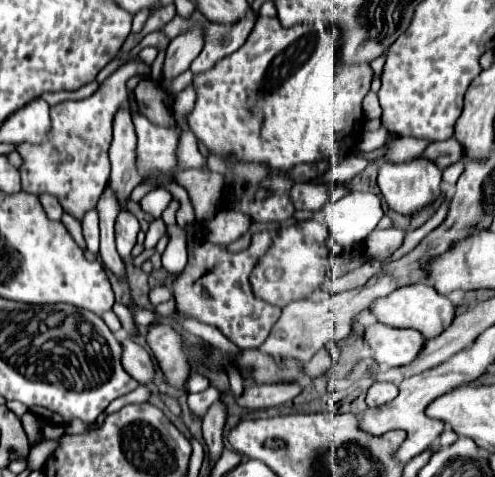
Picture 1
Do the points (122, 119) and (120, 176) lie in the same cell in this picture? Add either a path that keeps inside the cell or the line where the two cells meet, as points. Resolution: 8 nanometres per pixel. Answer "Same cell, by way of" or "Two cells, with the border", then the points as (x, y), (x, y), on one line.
Same cell, by way of (118, 145)

